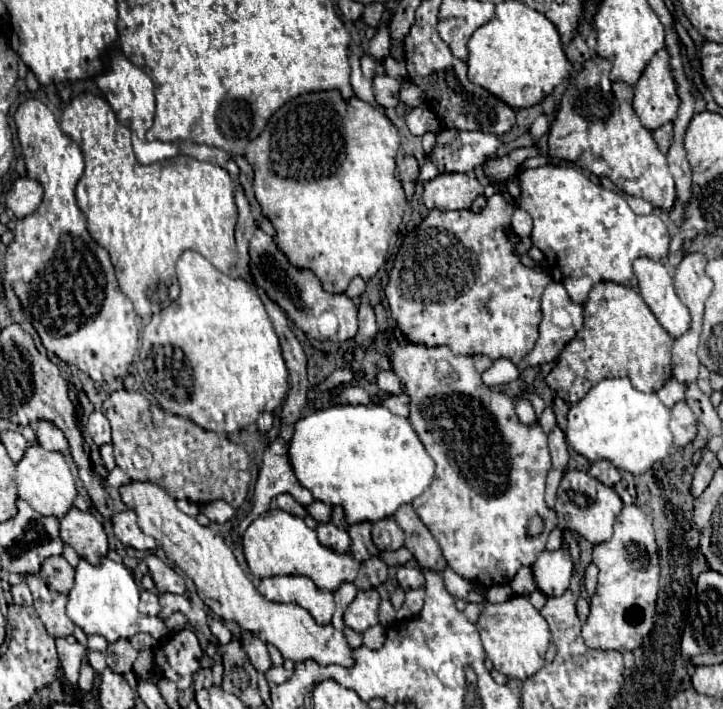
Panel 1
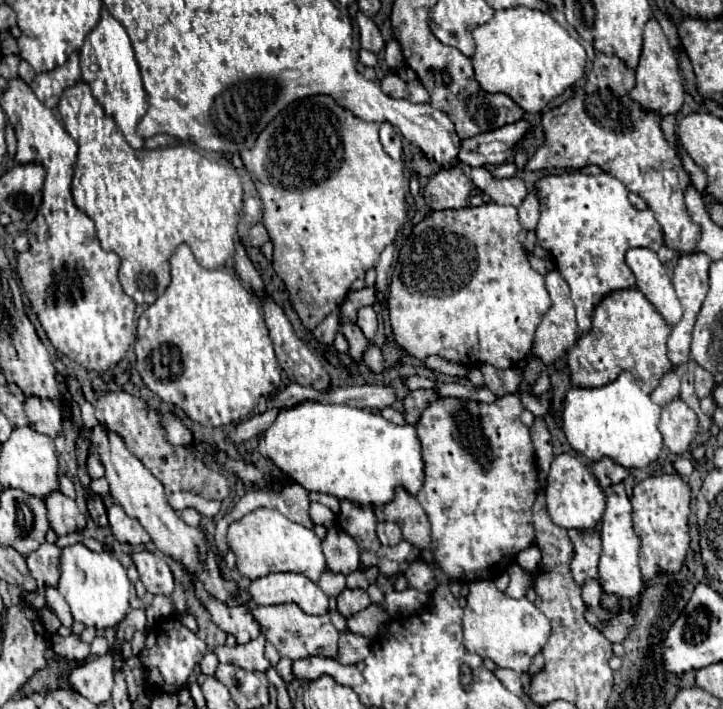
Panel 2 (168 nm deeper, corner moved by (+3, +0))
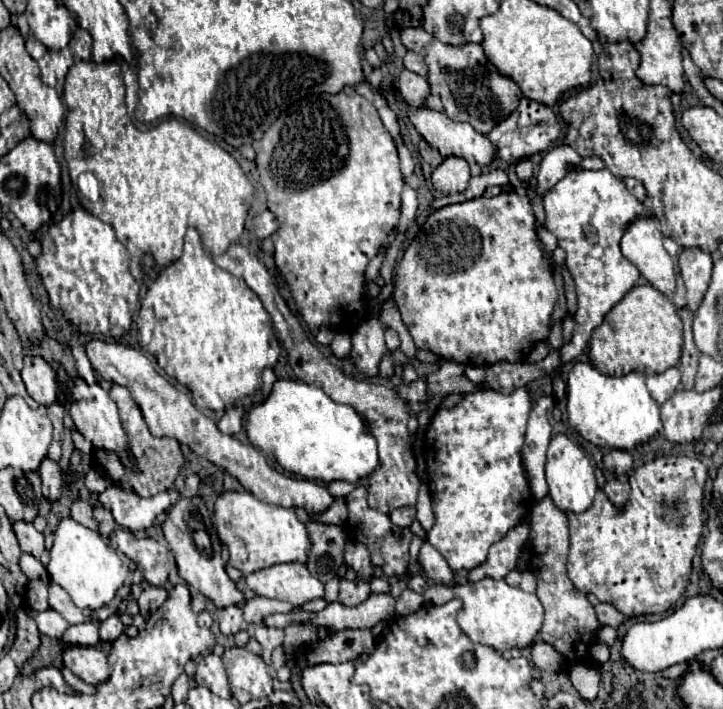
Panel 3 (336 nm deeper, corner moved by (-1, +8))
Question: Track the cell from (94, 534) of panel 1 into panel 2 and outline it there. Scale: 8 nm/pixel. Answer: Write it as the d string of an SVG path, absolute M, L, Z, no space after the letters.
M56 491L56 495L48 495L46 509L50 527L58 537L76 533L86 527L86 517L76 507L76 501L64 497L60 491Z

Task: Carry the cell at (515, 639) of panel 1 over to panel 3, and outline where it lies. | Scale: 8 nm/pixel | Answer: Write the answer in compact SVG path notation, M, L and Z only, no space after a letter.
M482 579L478 583L466 583L458 587L432 585L427 588L423 598L425 603L442 605L449 600L460 597L464 601L464 609L458 615L458 625L462 631L474 641L482 645L490 645L496 651L506 651L512 647L528 647L542 623L544 623L544 607L536 595L524 593L520 587L510 587L504 579Z

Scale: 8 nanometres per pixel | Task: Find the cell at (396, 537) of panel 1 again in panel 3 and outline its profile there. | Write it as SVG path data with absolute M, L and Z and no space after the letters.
M400 507L390 513L390 519L398 527L410 527L410 523L416 519L416 507Z

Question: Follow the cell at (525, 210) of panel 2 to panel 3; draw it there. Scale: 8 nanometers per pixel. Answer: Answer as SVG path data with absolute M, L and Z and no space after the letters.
M556 145L554 149L550 149L542 163L540 163L540 171L538 171L538 193L546 193L548 189L552 189L564 175L568 175L574 169L580 169L582 157L568 145Z

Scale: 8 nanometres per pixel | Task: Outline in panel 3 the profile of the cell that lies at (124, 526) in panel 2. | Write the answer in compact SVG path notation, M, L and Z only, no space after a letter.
M108 487L99 495L101 504L112 511L116 523L130 531L146 531L156 515L164 513L178 499L178 491L162 491L150 499L142 499L122 487Z

